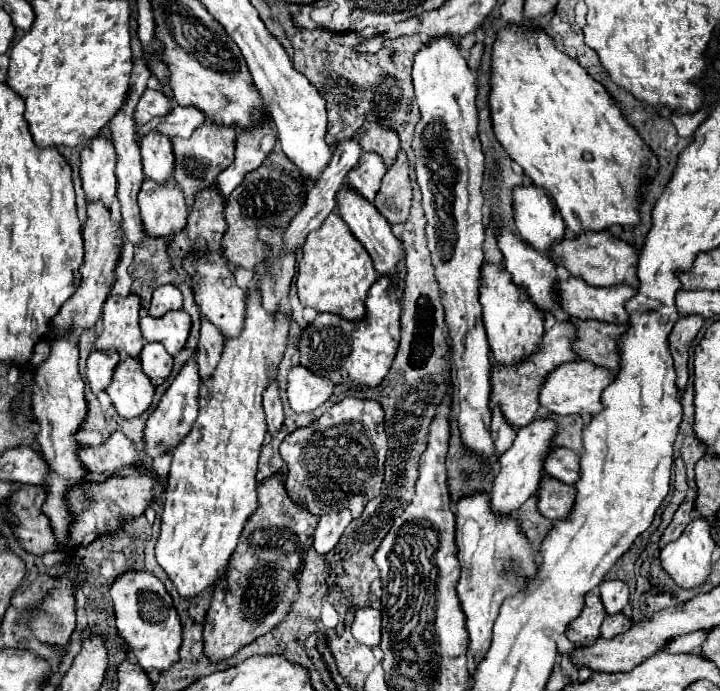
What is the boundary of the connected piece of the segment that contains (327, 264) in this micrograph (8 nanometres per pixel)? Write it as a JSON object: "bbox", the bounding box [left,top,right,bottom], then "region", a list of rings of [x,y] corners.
{"bbox":[295,214,377,322],"region":[[[329,214],[321,228],[309,232],[303,244],[303,256],[297,264],[295,282],[303,306],[315,308],[317,312],[339,314],[351,322],[357,322],[365,316],[365,298],[375,282],[377,272],[367,256],[367,250],[359,244],[359,240],[355,240],[355,236],[351,236],[347,224],[339,220],[339,214]]]}

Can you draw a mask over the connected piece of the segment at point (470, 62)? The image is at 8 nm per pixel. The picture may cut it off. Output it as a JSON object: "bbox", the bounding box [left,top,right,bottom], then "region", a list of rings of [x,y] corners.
{"bbox":[467,42,483,70],"region":[[[477,42],[477,44],[469,50],[469,58],[467,58],[467,66],[469,66],[471,70],[477,70],[479,62],[481,62],[481,54],[483,54],[483,44]]]}

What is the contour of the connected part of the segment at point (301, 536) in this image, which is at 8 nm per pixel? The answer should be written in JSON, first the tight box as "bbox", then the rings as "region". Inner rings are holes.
{"bbox":[203,476,319,662],"region":[[[271,476],[259,484],[259,508],[241,532],[223,584],[217,584],[213,590],[203,628],[205,654],[213,662],[231,658],[237,650],[273,630],[297,598],[297,576],[303,566],[303,556],[313,542],[319,516],[309,514],[289,500],[283,480],[283,476]]]}

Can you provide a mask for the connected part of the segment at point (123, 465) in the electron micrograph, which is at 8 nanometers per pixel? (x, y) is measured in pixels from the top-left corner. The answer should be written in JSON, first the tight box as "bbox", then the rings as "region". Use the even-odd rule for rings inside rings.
{"bbox":[79,432,137,474],"region":[[[115,432],[103,446],[79,448],[79,458],[87,466],[89,474],[113,474],[133,470],[137,462],[137,450],[123,432]]]}

